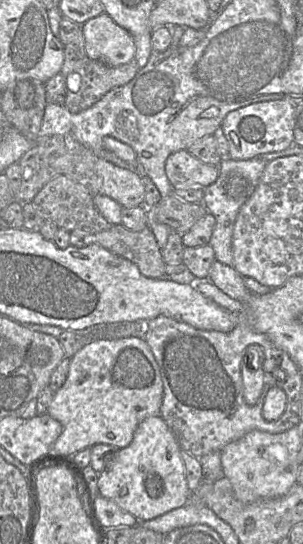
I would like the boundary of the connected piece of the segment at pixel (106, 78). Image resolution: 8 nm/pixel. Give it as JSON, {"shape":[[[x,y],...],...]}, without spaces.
{"shape":[[[79,26],[73,39],[64,45],[64,61],[60,73],[65,82],[65,107],[73,114],[82,112],[98,102],[110,90],[130,82],[139,70],[134,59],[126,64],[112,67],[92,60],[85,50],[84,35]]]}

